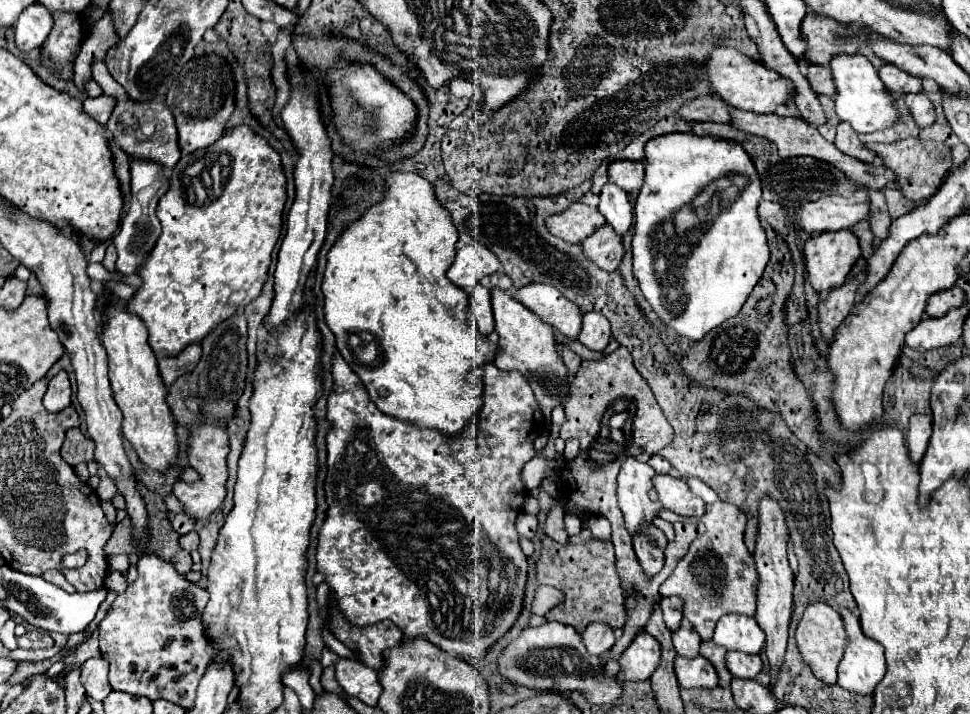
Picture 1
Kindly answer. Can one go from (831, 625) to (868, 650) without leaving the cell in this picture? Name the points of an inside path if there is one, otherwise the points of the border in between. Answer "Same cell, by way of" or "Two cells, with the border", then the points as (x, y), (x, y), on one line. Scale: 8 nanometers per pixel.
Two cells, with the border (836, 685), (838, 665), (847, 641), (844, 622), (837, 609)

